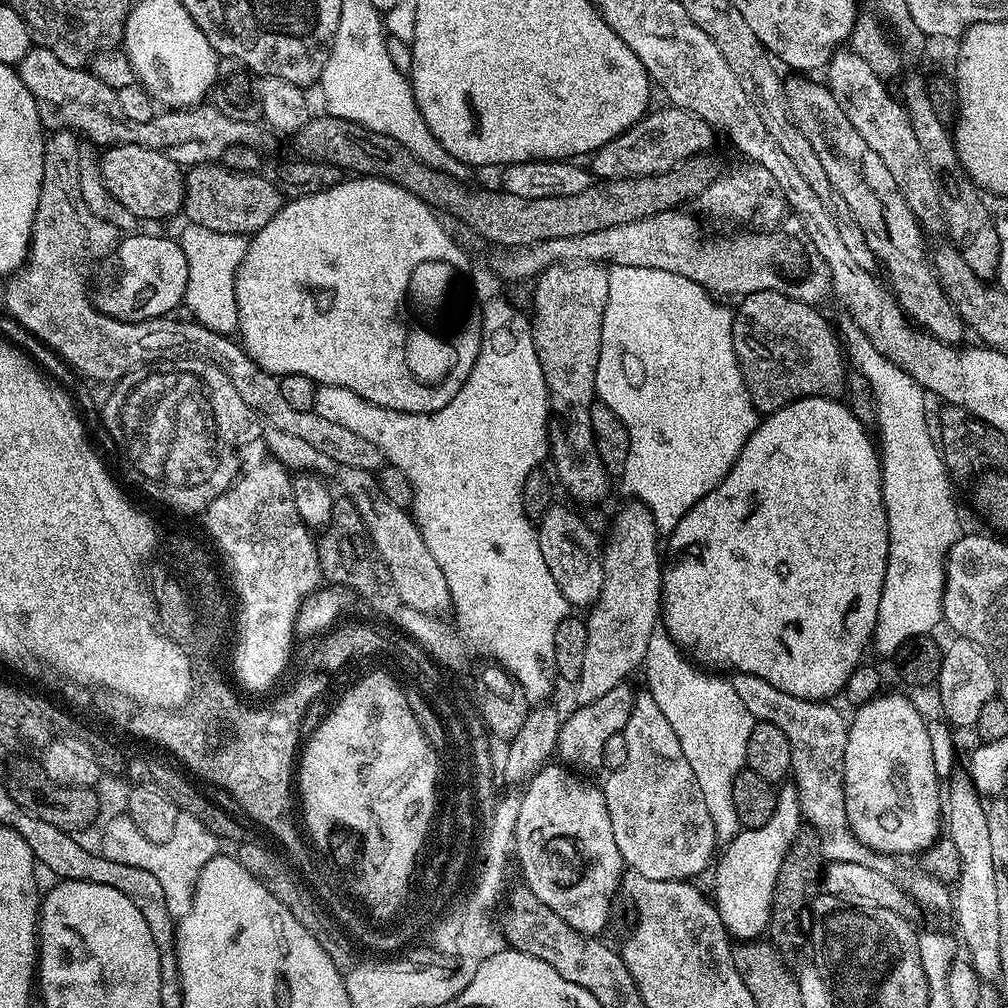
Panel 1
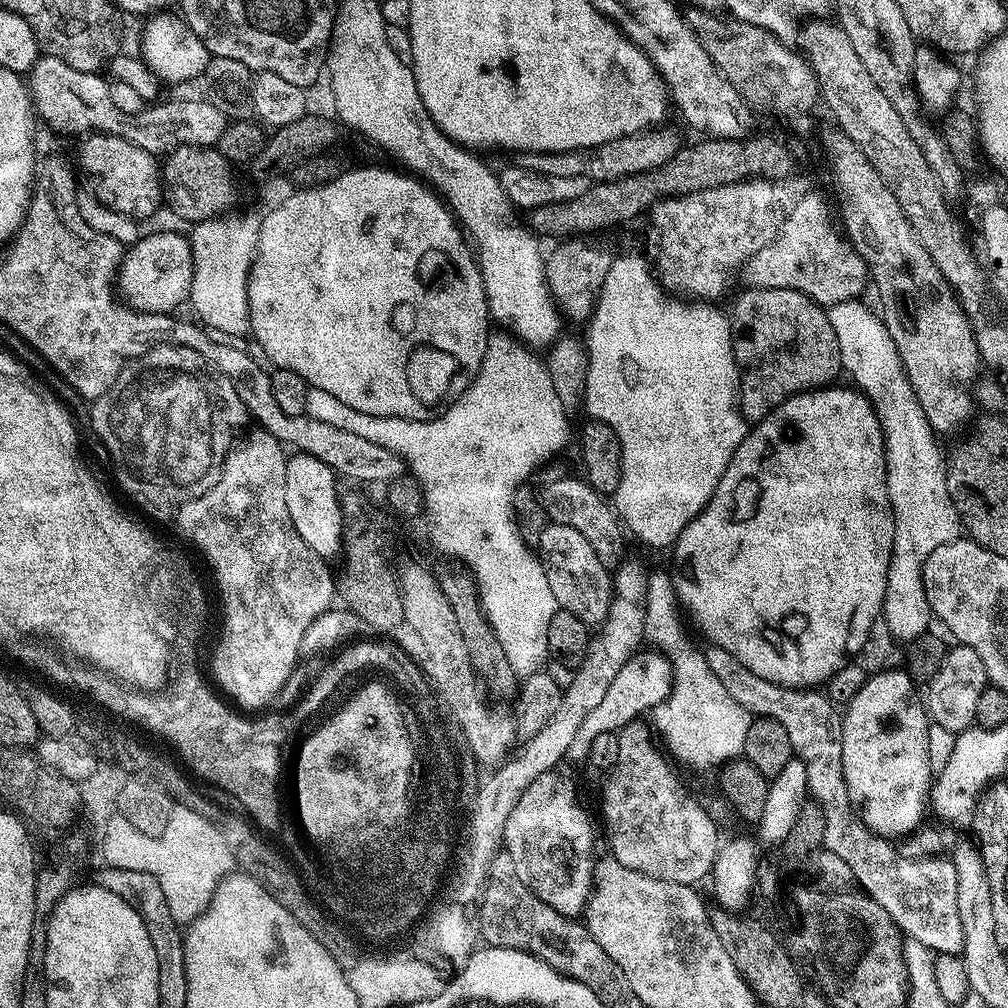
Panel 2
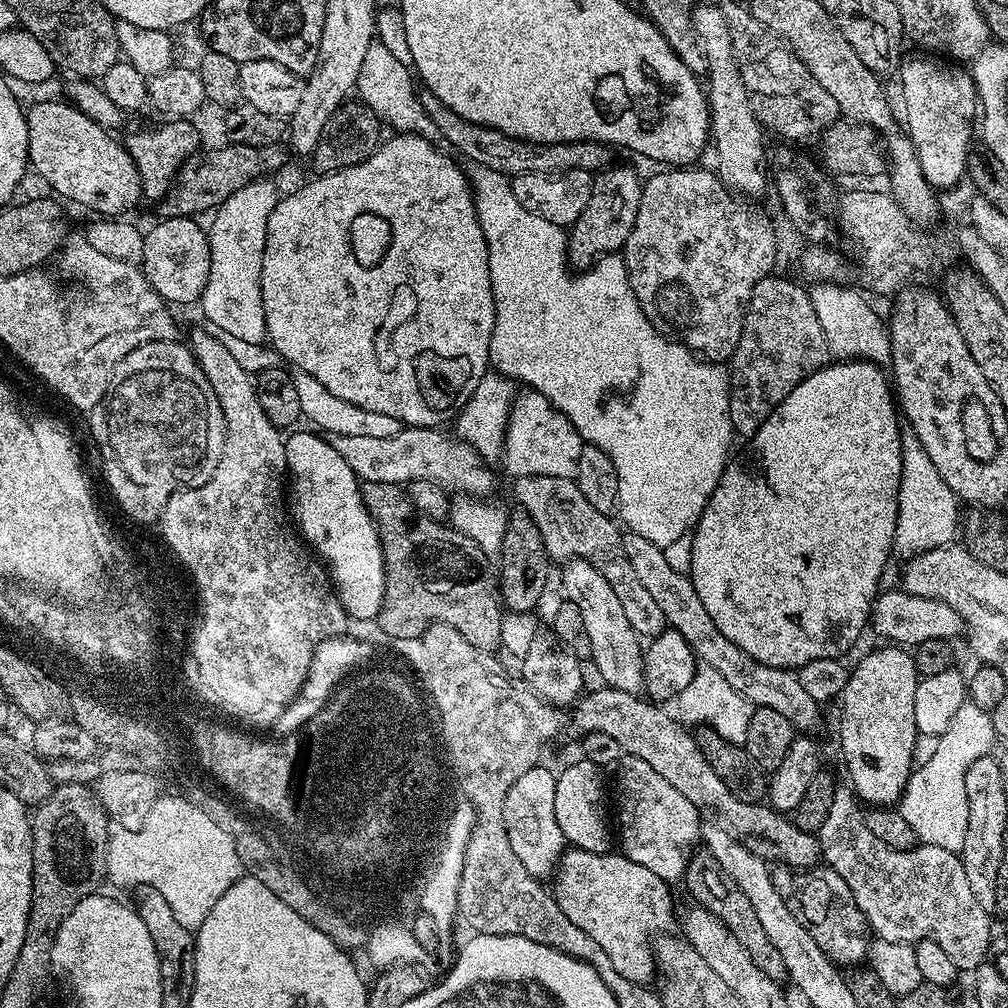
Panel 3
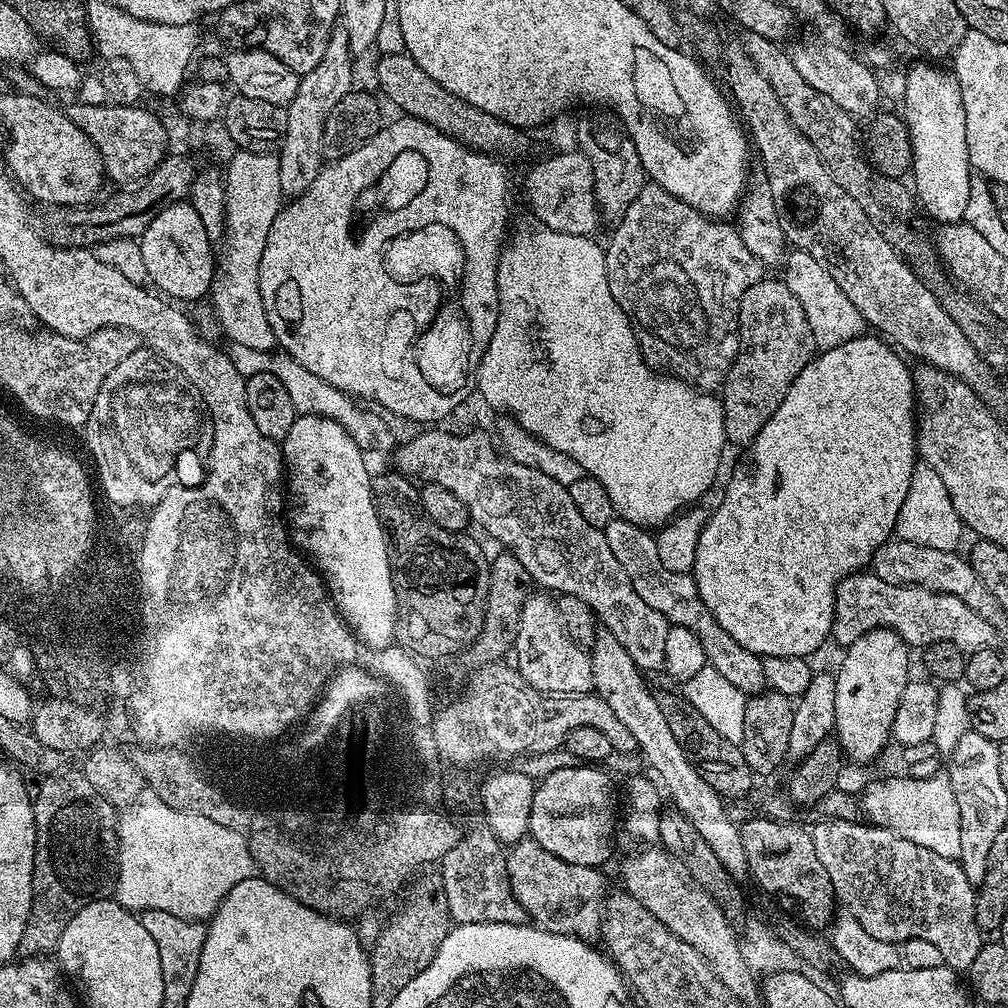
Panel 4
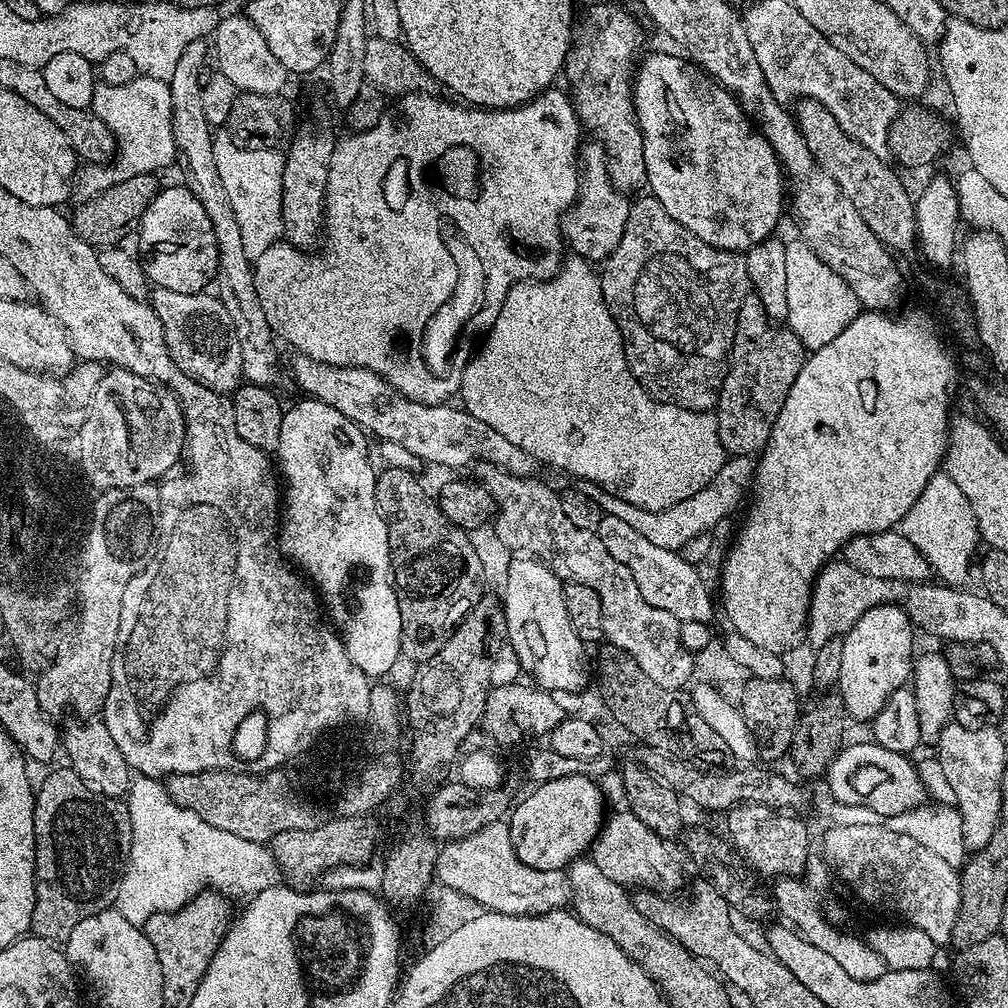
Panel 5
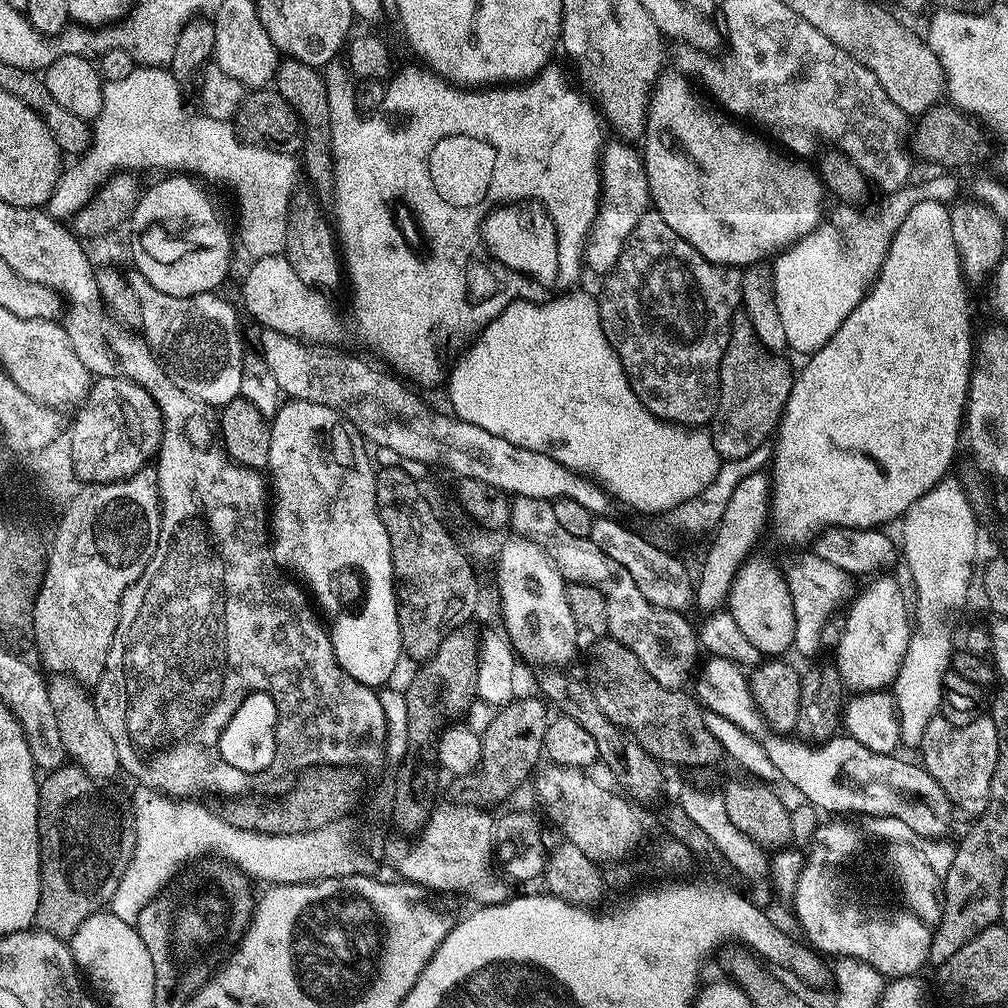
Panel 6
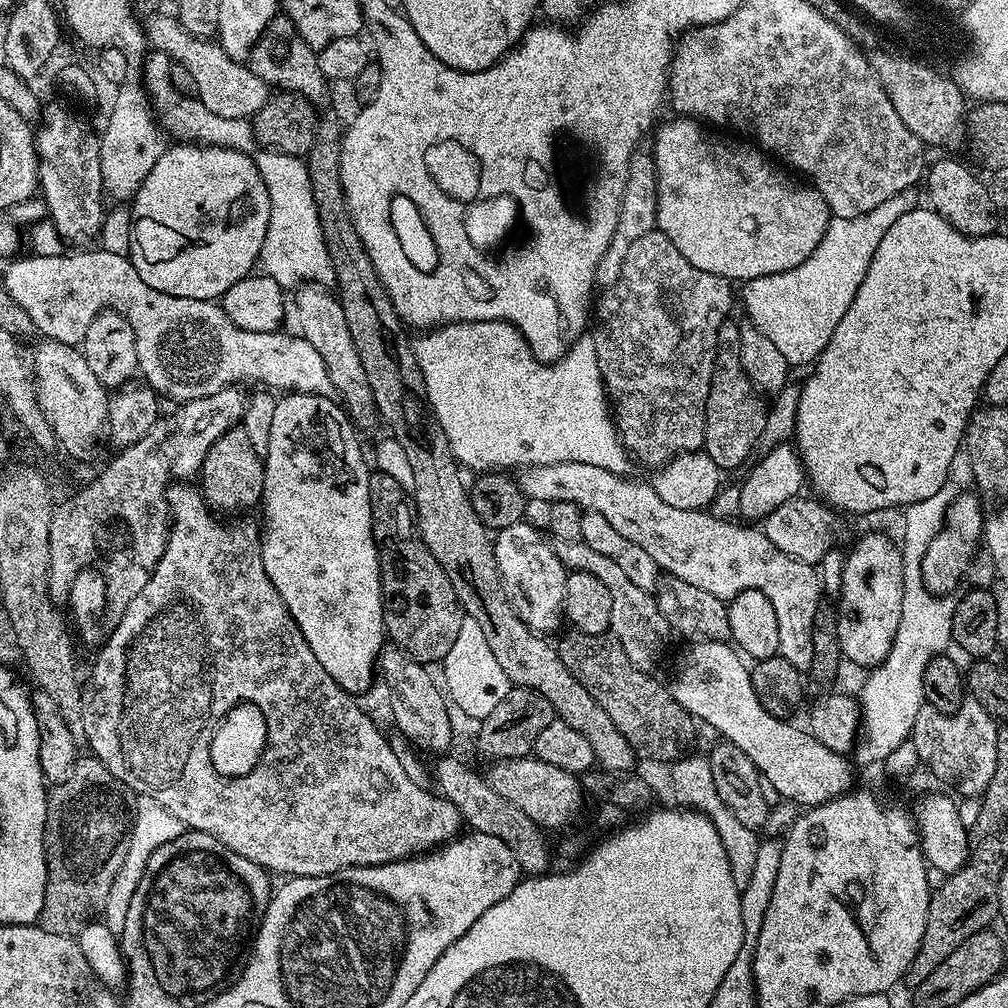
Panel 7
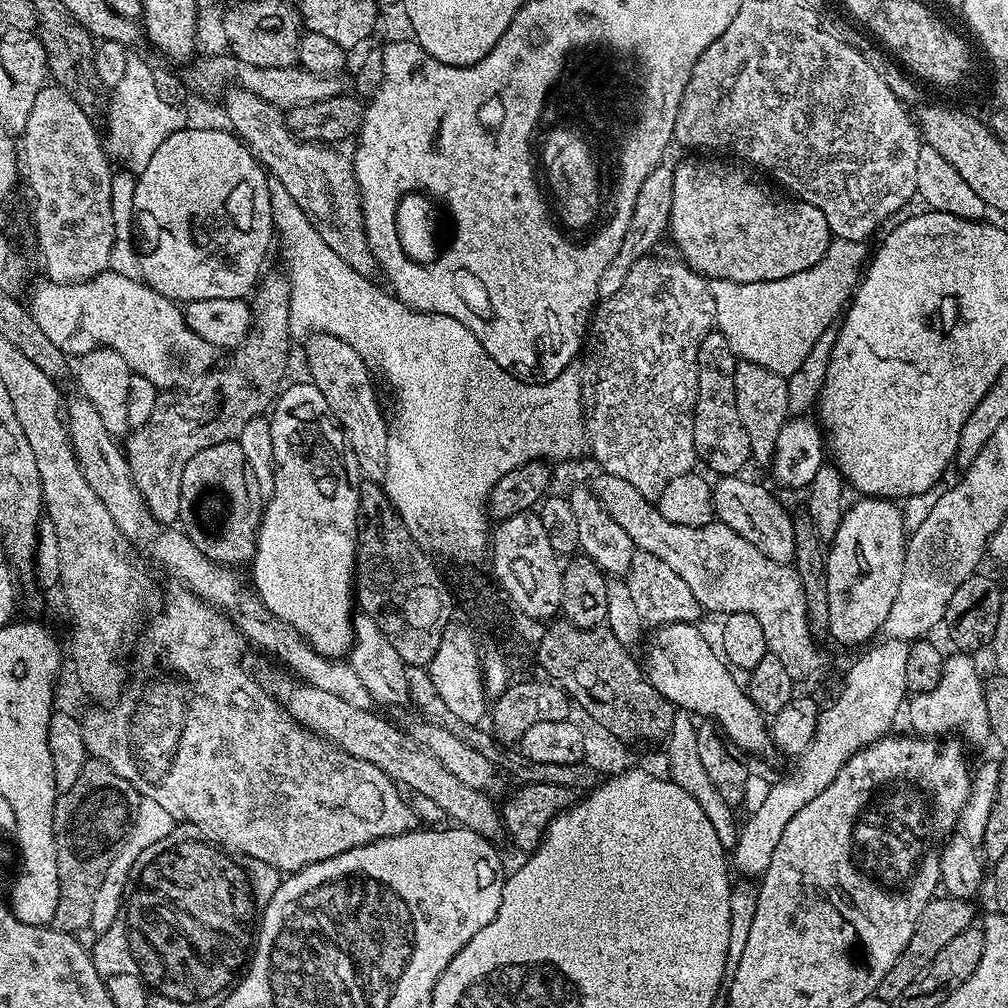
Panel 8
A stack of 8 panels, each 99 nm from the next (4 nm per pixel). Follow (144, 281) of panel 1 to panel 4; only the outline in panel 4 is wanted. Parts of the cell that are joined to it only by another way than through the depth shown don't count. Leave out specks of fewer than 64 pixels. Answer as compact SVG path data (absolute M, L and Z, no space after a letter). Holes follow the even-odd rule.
M181 202L162 210L162 214L158 214L158 218L154 218L154 222L150 222L150 226L146 226L143 236L139 237L139 242L142 250L142 262L146 262L149 281L153 285L156 283L155 287L165 297L176 302L184 302L180 300L200 300L203 296L205 299L211 293L214 273L218 268L217 261L215 259L212 261L214 241L206 234L205 228L198 218L198 210L194 210L192 203Z

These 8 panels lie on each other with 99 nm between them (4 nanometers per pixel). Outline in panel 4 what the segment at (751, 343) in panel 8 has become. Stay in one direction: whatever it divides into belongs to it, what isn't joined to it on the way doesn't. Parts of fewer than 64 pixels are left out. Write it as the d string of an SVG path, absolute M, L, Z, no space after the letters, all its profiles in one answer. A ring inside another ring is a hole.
M793 251L787 257L783 272L782 279L788 285L790 294L794 294L794 298L802 302L802 310L806 310L806 322L810 322L810 334L814 334L817 349L833 348L865 335L866 325L862 314L854 310L854 302L838 290L838 282L834 282L832 275L817 260L810 258L810 254Z

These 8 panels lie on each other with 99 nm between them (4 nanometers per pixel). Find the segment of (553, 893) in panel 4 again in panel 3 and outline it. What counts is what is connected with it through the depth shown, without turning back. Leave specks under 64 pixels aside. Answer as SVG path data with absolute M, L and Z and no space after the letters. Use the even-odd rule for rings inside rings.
M569 847L560 857L559 865L554 873L556 888L554 897L562 914L590 934L602 950L606 950L606 958L610 958L614 970L635 984L647 985L648 979L657 975L658 969L654 959L654 940L672 920L672 892L669 881L658 878L654 870L646 870L646 866L638 866L638 862L630 862L622 854L590 853L584 849Z

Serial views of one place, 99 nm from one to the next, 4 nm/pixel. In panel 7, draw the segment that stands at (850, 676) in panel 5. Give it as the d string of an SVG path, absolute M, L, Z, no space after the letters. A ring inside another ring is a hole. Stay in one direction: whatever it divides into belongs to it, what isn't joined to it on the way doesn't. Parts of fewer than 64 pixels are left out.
M872 532L864 536L845 555L842 590L838 599L836 625L838 642L845 661L871 670L890 654L898 622L902 618L904 597L904 557L901 549L888 536Z

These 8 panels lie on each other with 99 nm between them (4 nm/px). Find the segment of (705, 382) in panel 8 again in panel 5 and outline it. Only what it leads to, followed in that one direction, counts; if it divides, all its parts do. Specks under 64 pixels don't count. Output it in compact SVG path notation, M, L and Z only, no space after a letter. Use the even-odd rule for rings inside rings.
M748 295L738 310L736 333L732 339L732 351L726 361L724 381L720 387L720 403L714 409L718 438L729 457L755 457L763 452L765 446L768 445L774 422L790 394L790 386L794 386L794 378L798 378L805 359L804 343L793 334L791 328L777 326L769 320L755 295Z

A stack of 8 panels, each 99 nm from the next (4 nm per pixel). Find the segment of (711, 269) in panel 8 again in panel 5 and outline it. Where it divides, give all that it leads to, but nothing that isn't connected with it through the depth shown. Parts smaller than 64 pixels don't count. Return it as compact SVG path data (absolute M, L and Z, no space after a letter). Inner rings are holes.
M652 52L648 56L647 53L639 61L634 73L632 97L636 103L636 117L642 130L642 142L646 154L646 174L648 175L647 187L650 189L651 195L655 196L658 202L662 202L666 214L670 214L670 218L674 222L686 226L686 230L690 230L690 234L702 238L702 242L727 252L747 253L749 248L758 246L764 240L769 239L775 233L772 231L780 224L780 215L783 212L785 215L786 177L784 169L780 167L770 142L754 127L752 121L748 119L748 115L744 113L744 109L740 107L740 103L736 101L736 97L728 89L717 84L711 76L701 71L691 60L680 54L675 55L671 56L668 52Z

